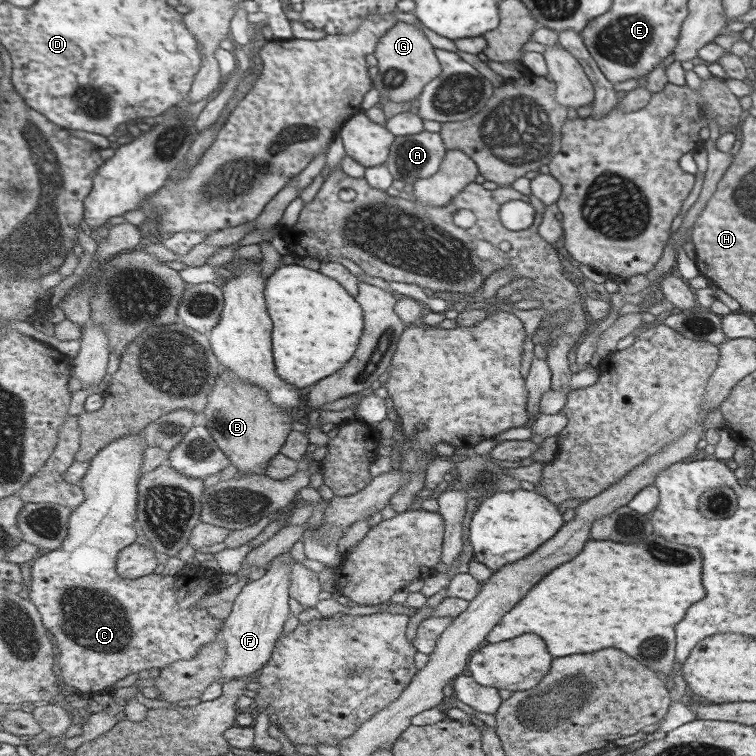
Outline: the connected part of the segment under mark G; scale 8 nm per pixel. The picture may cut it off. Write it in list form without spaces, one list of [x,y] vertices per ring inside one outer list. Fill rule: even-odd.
[[[397,21],[376,45],[373,56],[377,60],[378,79],[373,86],[383,101],[403,102],[416,99],[425,85],[440,74],[440,63],[423,31],[417,26]]]

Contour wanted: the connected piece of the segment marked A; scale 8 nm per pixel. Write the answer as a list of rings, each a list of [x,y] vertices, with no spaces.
[[[422,130],[417,134],[394,137],[383,164],[393,180],[403,180],[411,185],[434,174],[445,151],[439,133]]]

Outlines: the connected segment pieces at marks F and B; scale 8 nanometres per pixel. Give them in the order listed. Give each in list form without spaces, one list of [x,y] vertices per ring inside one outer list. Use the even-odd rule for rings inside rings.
[[[288,552],[278,554],[266,563],[266,573],[247,582],[233,602],[232,611],[225,619],[221,628],[221,636],[226,642],[227,659],[221,672],[223,677],[220,684],[231,682],[235,678],[248,677],[262,670],[270,662],[269,654],[276,644],[277,636],[281,632],[283,622],[287,620],[289,614],[289,582],[291,555]]]
[[[226,369],[224,373],[221,373],[220,376],[217,377],[217,386],[214,386],[213,392],[209,394],[209,404],[203,412],[205,414],[205,425],[210,431],[212,431],[212,435],[216,439],[216,443],[221,447],[221,450],[225,451],[225,454],[228,456],[229,460],[231,460],[232,465],[239,470],[238,473],[255,473],[265,475],[266,470],[269,468],[269,462],[272,461],[272,459],[276,457],[276,454],[280,452],[280,449],[283,448],[283,444],[288,438],[288,434],[292,432],[291,423],[294,422],[291,419],[291,414],[289,414],[289,412],[281,407],[275,406],[269,400],[269,393],[267,390],[263,389],[262,386],[252,383],[251,381],[239,378],[229,369]]]

